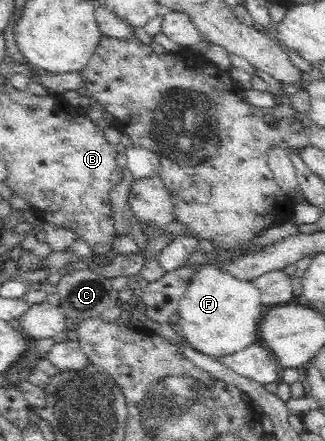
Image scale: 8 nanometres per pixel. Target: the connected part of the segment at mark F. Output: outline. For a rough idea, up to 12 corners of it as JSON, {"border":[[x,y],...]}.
{"border":[[211,260],[176,314],[216,358],[259,341],[260,290]]}

